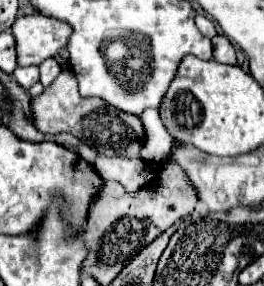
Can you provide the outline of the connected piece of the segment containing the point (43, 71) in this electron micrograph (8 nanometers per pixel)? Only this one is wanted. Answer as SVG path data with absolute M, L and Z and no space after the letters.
M54 57L46 59L46 61L40 65L40 83L42 83L44 87L48 87L48 85L56 79L56 75L60 75L60 71L62 71L62 67L56 63Z

